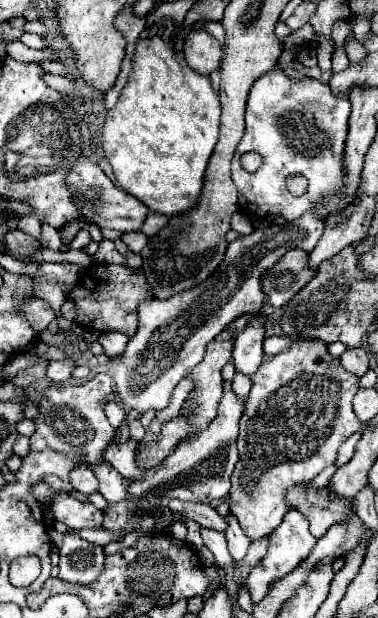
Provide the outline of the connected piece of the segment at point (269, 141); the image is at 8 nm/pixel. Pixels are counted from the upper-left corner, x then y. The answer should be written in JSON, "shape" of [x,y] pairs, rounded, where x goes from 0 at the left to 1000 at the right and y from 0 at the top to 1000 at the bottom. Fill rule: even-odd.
{"shape":[[[741,108],[698,118],[698,125],[688,125],[661,144],[656,173],[651,173],[651,215],[614,257],[614,293],[630,303],[635,341],[646,348],[677,351],[677,354],[704,351],[704,348],[746,348],[751,354],[772,358],[772,354],[794,351],[799,345],[820,341],[847,325],[852,316],[910,306],[905,254],[910,254],[910,228],[915,228],[915,215],[921,215],[921,189],[926,189],[921,157],[884,154],[868,134],[852,134],[852,131],[836,131],[820,125],[767,128],[751,121],[751,115]],[[746,128],[757,138],[772,138],[757,144],[751,160],[746,160]],[[656,244],[677,244],[693,251],[693,267],[672,280],[646,277],[635,267],[635,251],[646,251]],[[783,280],[794,280],[815,290],[815,309],[794,319],[772,319],[767,309],[757,306],[757,286],[783,283]]]}

